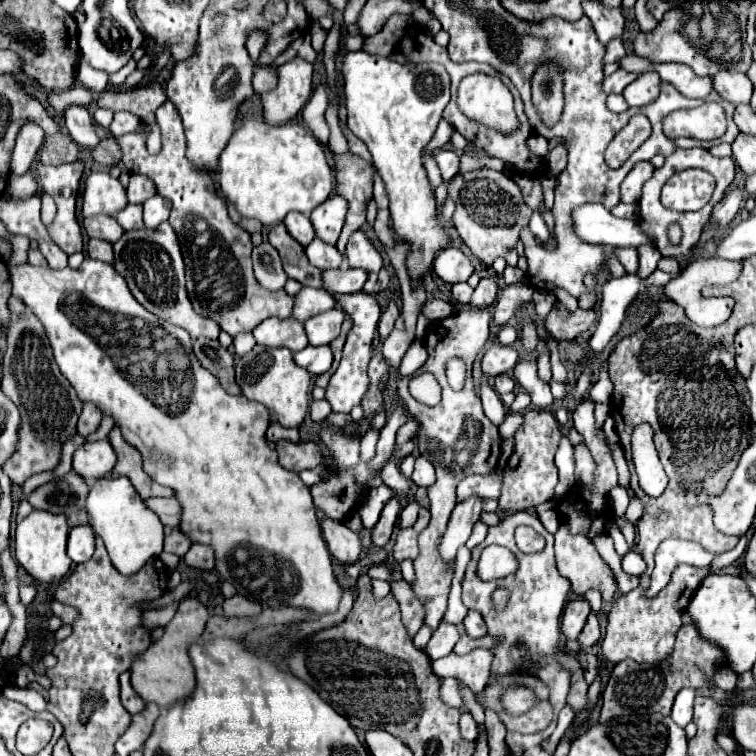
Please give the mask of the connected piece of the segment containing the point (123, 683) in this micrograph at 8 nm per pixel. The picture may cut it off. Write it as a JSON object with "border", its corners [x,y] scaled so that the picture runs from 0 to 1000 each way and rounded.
{"border":[[[167,888],[157,896],[159,902],[159,925],[164,937],[172,942],[172,944],[180,944],[185,942],[185,937],[190,937],[190,926],[177,915],[172,902],[172,888]]]}

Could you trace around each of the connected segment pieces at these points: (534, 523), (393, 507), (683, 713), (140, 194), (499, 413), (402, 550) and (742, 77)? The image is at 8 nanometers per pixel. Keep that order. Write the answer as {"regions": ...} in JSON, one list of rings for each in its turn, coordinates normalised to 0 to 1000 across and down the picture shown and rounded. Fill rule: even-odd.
{"regions":[[[[677,677],[675,683],[667,683],[659,696],[648,696],[643,714],[627,725],[624,741],[619,743],[616,762],[611,770],[614,802],[632,807],[640,815],[640,823],[646,828],[646,841],[656,844],[656,854],[648,857],[653,873],[651,873],[646,905],[667,892],[688,892],[688,889],[709,892],[725,907],[728,929],[733,934],[733,952],[728,955],[725,963],[734,963],[735,956],[733,955],[738,952],[738,942],[749,934],[749,921],[754,913],[754,886],[749,886],[735,870],[735,865],[741,862],[741,854],[743,854],[741,815],[743,815],[751,783],[754,783],[754,772],[746,762],[741,762],[741,757],[735,751],[735,741],[733,741],[733,709],[728,704],[722,704],[714,685],[704,677]],[[688,693],[704,696],[712,706],[717,706],[717,712],[722,714],[722,725],[714,733],[693,733],[685,728],[685,722],[680,717],[680,701]],[[648,720],[661,720],[661,722],[669,722],[675,730],[680,730],[680,735],[685,738],[685,754],[669,765],[640,770],[632,765],[630,749],[632,749],[635,730]],[[659,775],[669,775],[677,783],[672,807],[667,807],[667,810],[656,810],[648,802],[648,786]]],[[[521,653],[521,656],[511,664],[511,669],[508,669],[508,675],[505,675],[505,680],[503,680],[500,693],[492,698],[492,720],[495,720],[495,722],[500,722],[500,725],[511,722],[511,717],[516,714],[516,709],[519,709],[519,704],[521,704],[521,698],[524,698],[529,675],[532,675],[532,669],[529,669],[529,656]]],[[[902,910],[892,926],[889,934],[889,952],[897,960],[907,960],[915,952],[915,937],[918,937],[918,923],[921,923],[921,913],[918,910]]],[[[175,230],[167,254],[169,254],[169,267],[175,267],[175,270],[188,270],[190,265],[196,265],[198,259],[206,257],[206,246],[201,243],[201,238],[198,238],[196,233]]],[[[638,497],[638,503],[635,503],[635,529],[638,529],[638,537],[640,537],[643,550],[656,563],[661,563],[667,558],[667,553],[669,553],[669,537],[664,534],[661,521],[648,511],[646,497]]],[[[561,675],[556,680],[556,688],[542,696],[542,698],[529,698],[526,706],[524,706],[524,717],[521,717],[521,725],[519,725],[519,738],[521,743],[529,749],[534,741],[550,741],[550,735],[556,733],[556,725],[553,725],[553,706],[566,696],[569,690],[569,677]]],[[[952,93],[950,98],[942,101],[944,119],[963,135],[979,138],[979,135],[992,135],[995,127],[995,108],[989,106],[987,98],[981,95],[968,95],[968,93]]]]}

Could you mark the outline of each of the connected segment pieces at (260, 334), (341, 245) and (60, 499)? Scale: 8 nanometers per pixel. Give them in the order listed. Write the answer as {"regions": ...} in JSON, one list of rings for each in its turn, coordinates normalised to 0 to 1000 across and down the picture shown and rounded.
{"regions":[[[[354,421],[344,426],[333,442],[339,452],[349,458],[376,458],[386,466],[394,466],[407,458],[407,447],[399,434],[399,426],[389,421],[378,421],[378,423]]],[[[471,204],[442,206],[442,212],[444,212],[444,235],[447,235],[444,251],[463,270],[460,283],[458,283],[458,296],[444,323],[447,333],[452,333],[455,339],[460,315],[466,312],[466,307],[476,304],[479,296],[484,294],[484,270],[492,259],[495,222],[484,212],[474,209]]],[[[90,624],[77,635],[66,635],[40,651],[37,664],[48,675],[63,675],[71,680],[87,680],[93,696],[114,693],[111,661],[116,656],[116,643],[111,632],[101,624]]]]}

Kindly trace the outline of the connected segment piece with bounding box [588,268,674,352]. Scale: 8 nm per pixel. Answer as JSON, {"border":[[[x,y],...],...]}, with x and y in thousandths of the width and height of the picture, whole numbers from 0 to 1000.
{"border":[[[865,357],[857,368],[847,368],[841,362],[828,362],[823,368],[810,368],[799,373],[796,381],[796,399],[794,399],[794,423],[788,437],[783,439],[783,447],[778,447],[780,460],[786,466],[796,466],[810,444],[820,437],[820,429],[825,423],[825,405],[831,405],[836,397],[844,394],[847,386],[852,386],[857,378],[878,378],[884,370],[889,370],[892,362],[881,362],[876,357]]]}

